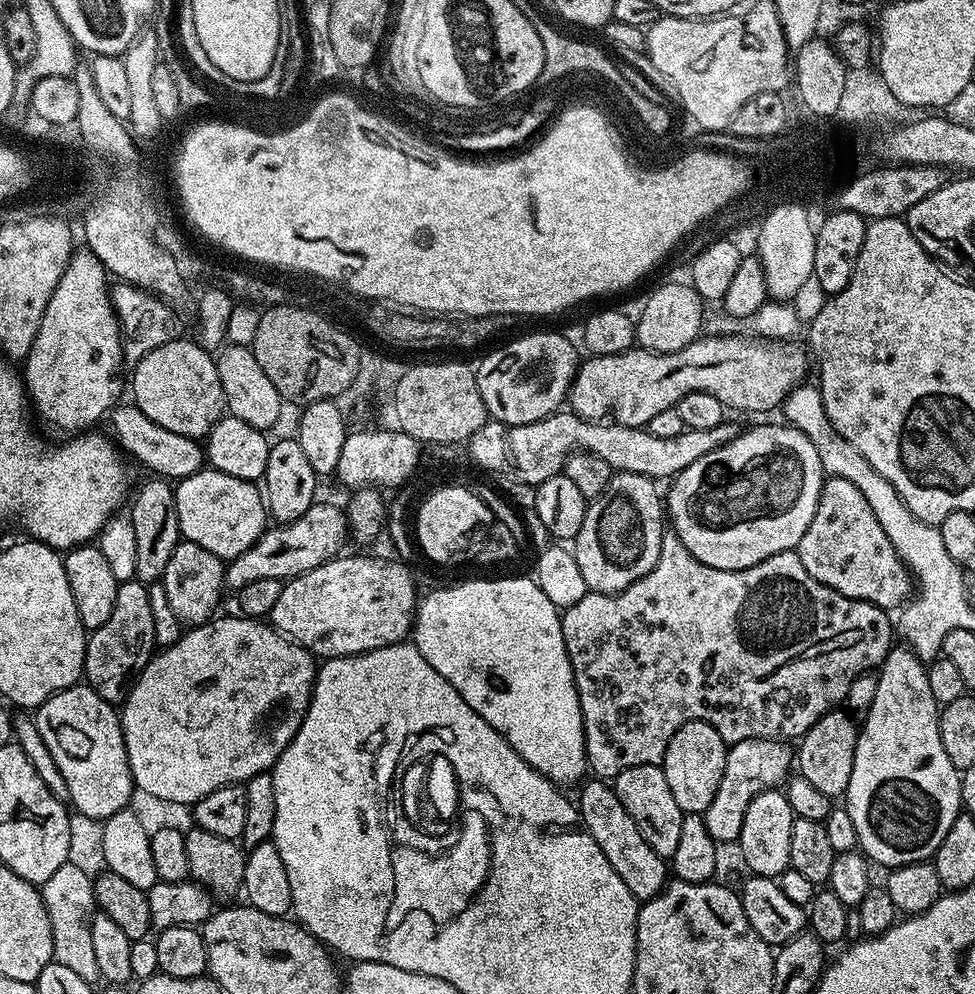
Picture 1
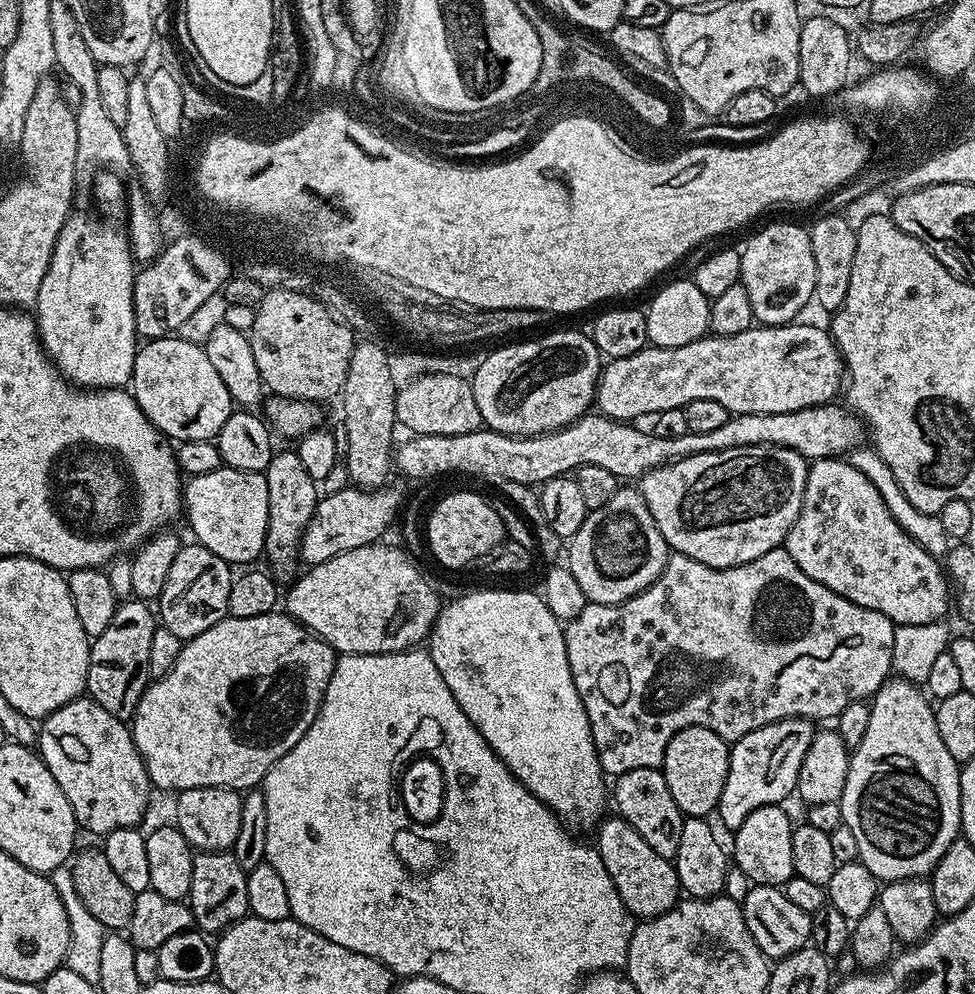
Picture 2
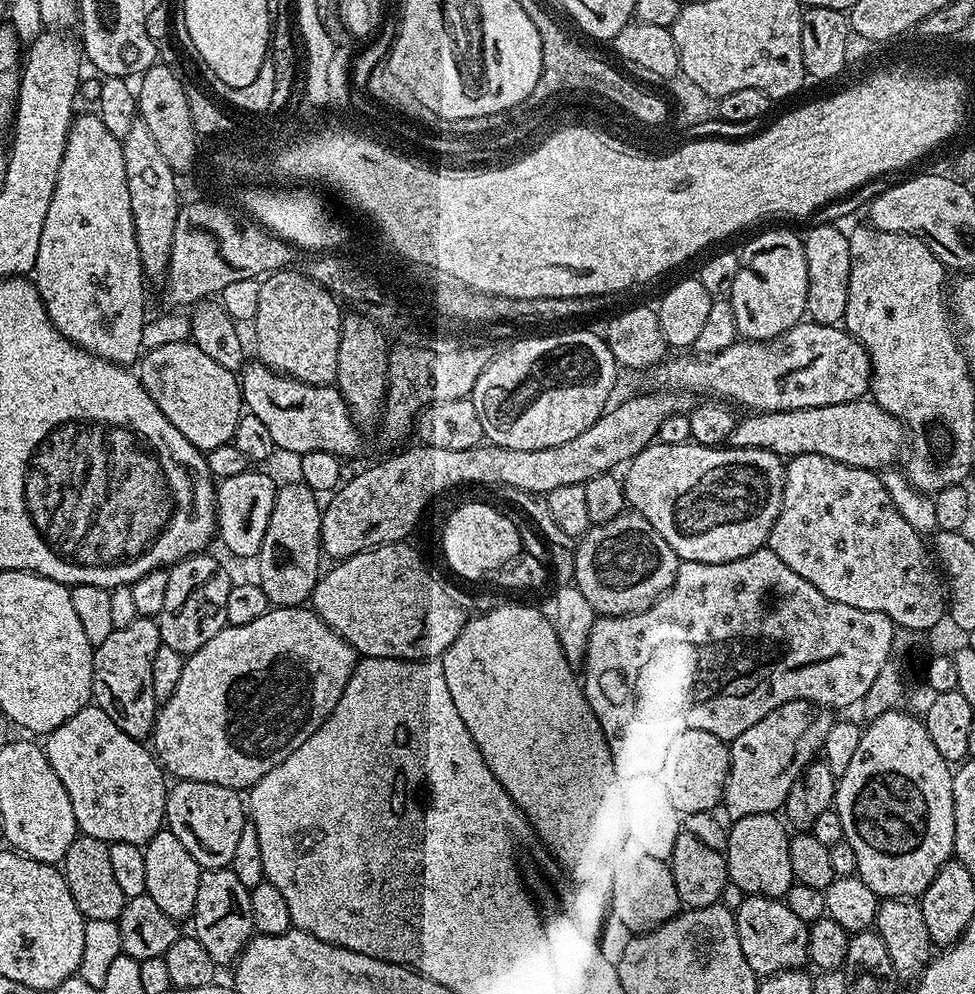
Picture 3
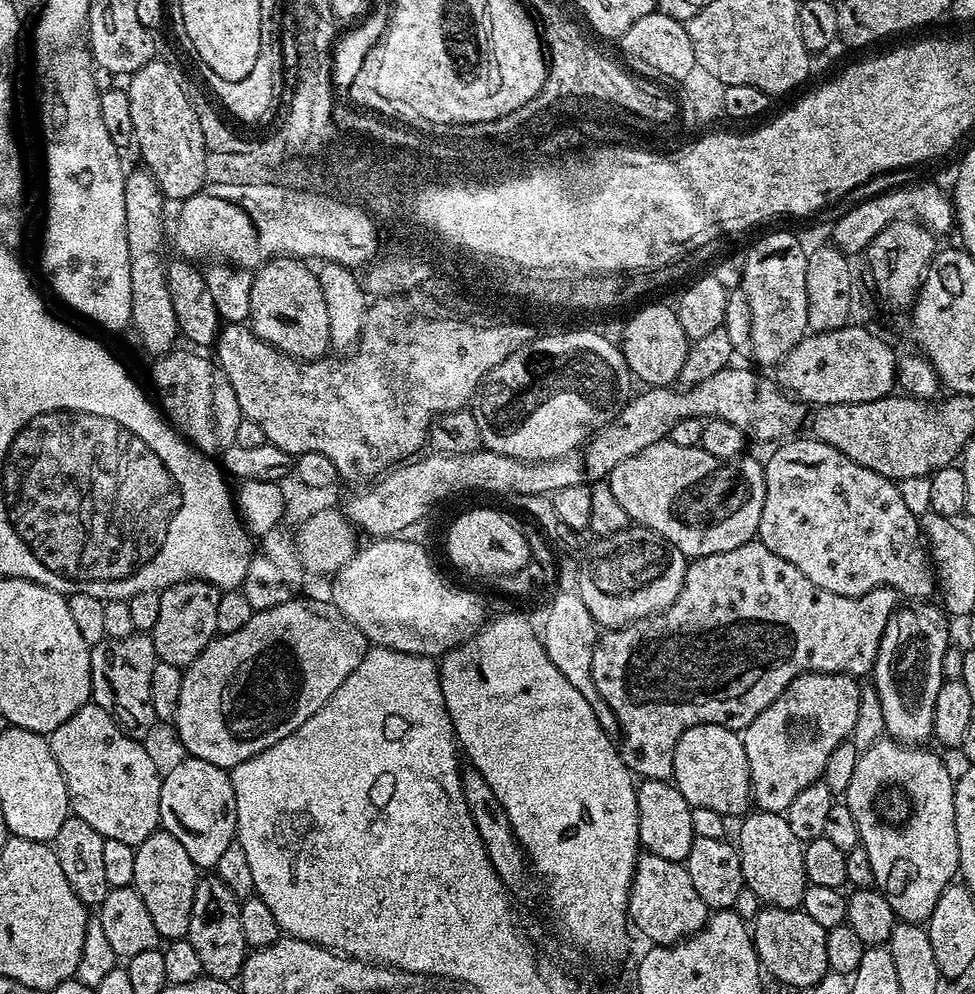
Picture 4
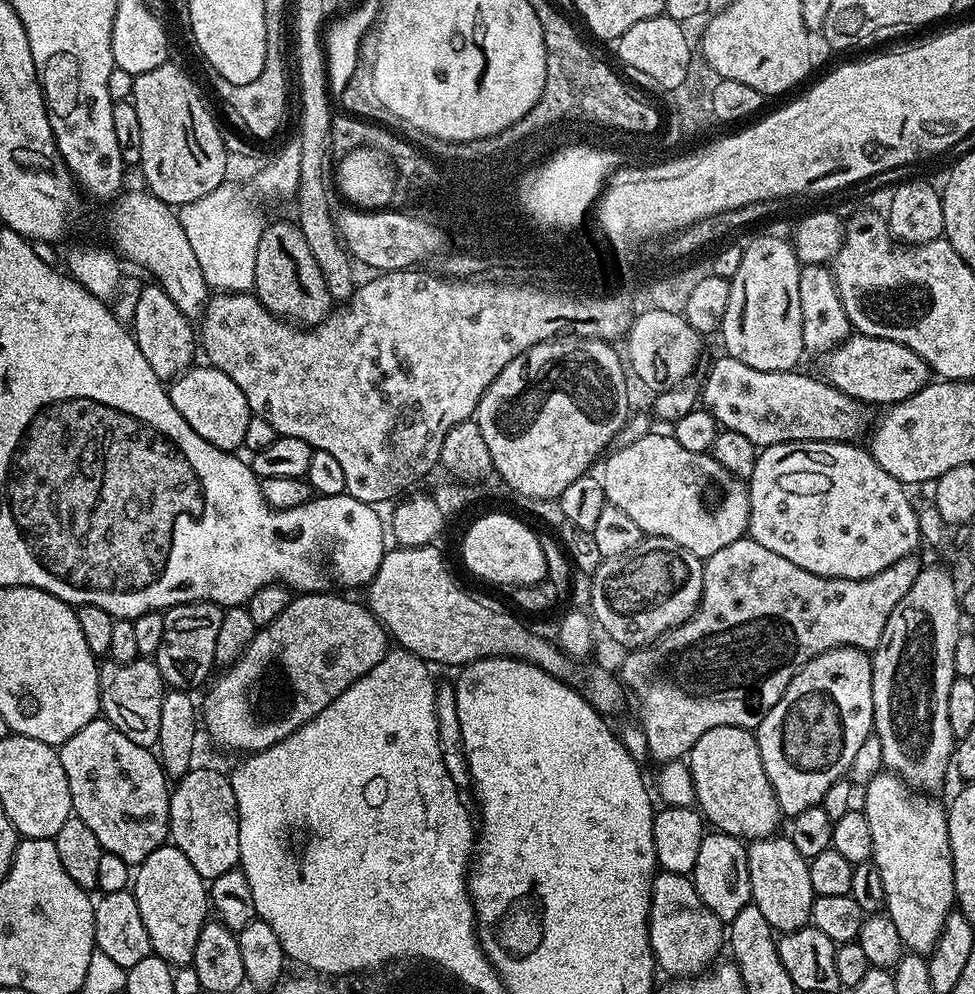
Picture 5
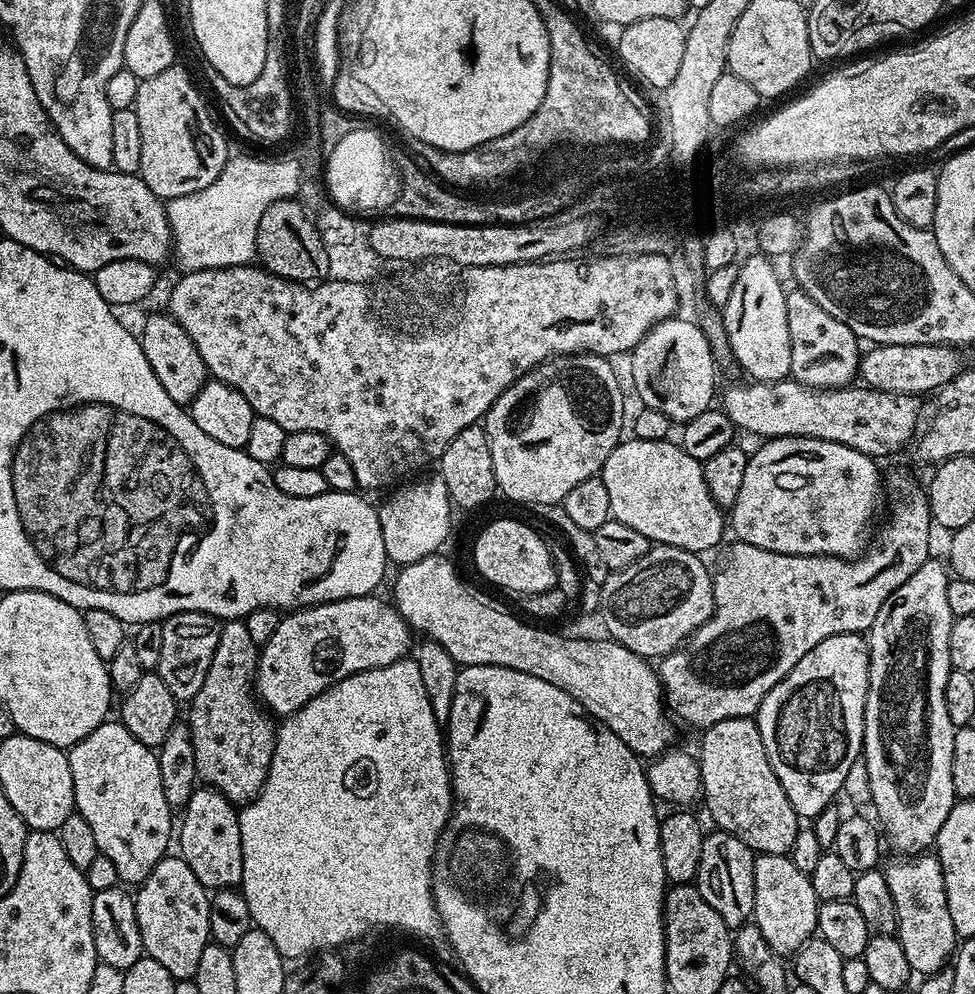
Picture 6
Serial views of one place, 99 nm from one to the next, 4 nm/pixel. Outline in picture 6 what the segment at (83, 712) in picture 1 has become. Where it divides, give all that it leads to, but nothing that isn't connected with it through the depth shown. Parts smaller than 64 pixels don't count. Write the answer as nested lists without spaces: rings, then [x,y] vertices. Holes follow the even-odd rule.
[[[119,722],[100,724],[90,734],[86,734],[86,738],[82,738],[82,742],[78,742],[73,748],[67,749],[67,753],[68,761],[70,762],[70,774],[74,782],[75,811],[82,818],[86,818],[86,823],[88,823],[91,832],[94,834],[94,842],[98,842],[100,855],[110,858],[110,862],[114,862],[114,870],[118,870],[121,881],[125,885],[140,885],[148,877],[150,870],[154,870],[156,863],[169,851],[168,843],[171,840],[173,843],[174,840],[174,809],[166,802],[166,794],[162,794],[162,774],[158,774],[157,753],[153,749],[147,748],[142,742],[138,742],[138,738],[134,738],[134,734],[130,734],[130,730],[126,730],[126,726]]]

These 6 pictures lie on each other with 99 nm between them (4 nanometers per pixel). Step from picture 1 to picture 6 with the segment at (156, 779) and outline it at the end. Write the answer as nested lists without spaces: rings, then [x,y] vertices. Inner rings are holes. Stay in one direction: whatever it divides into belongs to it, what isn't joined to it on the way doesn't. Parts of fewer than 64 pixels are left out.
[[[379,595],[359,596],[331,600],[325,604],[311,604],[309,608],[298,608],[281,615],[278,630],[260,648],[260,660],[256,663],[254,691],[269,713],[280,718],[293,716],[306,702],[338,684],[347,676],[366,670],[390,666],[405,659],[413,651],[414,633],[406,621],[387,599],[379,600]]]

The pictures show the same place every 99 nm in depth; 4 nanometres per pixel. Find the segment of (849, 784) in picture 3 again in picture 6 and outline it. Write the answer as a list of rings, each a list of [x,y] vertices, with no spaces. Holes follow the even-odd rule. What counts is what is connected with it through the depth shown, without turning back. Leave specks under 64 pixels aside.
[[[917,854],[897,860],[900,861],[884,872],[890,894],[894,894],[895,935],[913,973],[921,977],[929,976],[946,967],[958,948],[954,921],[950,919],[950,906],[946,906],[944,867],[932,854]]]

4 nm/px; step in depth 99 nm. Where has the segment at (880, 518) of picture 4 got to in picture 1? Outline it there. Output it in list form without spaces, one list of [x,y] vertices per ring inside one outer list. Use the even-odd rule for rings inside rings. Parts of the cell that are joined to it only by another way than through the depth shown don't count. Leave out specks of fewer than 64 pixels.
[[[829,476],[825,479],[818,498],[818,510],[814,510],[814,519],[810,526],[806,526],[806,534],[802,534],[795,551],[802,558],[802,566],[806,566],[810,578],[818,578],[822,586],[830,586],[830,590],[838,590],[838,594],[846,594],[846,598],[870,602],[885,610],[896,610],[913,595],[911,572],[900,559],[898,550],[890,546],[890,538],[886,538],[886,530],[882,530],[878,518],[874,518],[874,510],[870,510],[866,497],[852,483],[846,482],[846,478]]]

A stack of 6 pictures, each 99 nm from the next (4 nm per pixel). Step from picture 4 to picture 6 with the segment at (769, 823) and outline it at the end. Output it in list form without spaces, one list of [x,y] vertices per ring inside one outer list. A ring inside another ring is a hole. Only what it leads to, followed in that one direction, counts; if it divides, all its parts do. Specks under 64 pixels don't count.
[[[778,854],[757,855],[754,862],[754,910],[751,919],[758,930],[762,932],[770,950],[777,953],[781,958],[791,957],[807,940],[817,935],[818,910],[821,901],[816,899],[812,877],[807,872],[798,870],[794,866],[791,855],[779,856]]]

